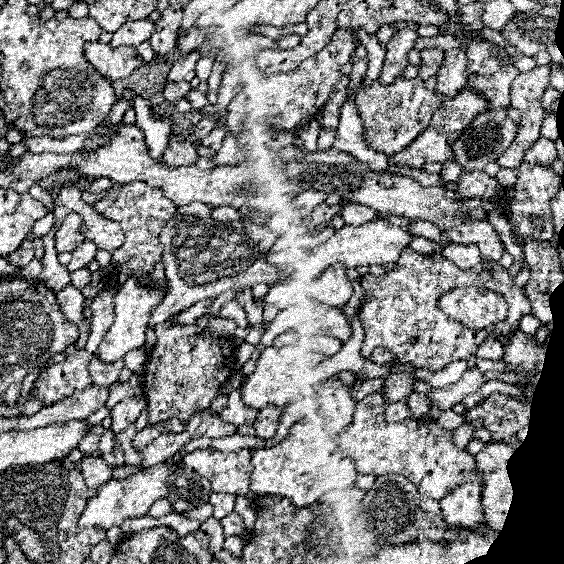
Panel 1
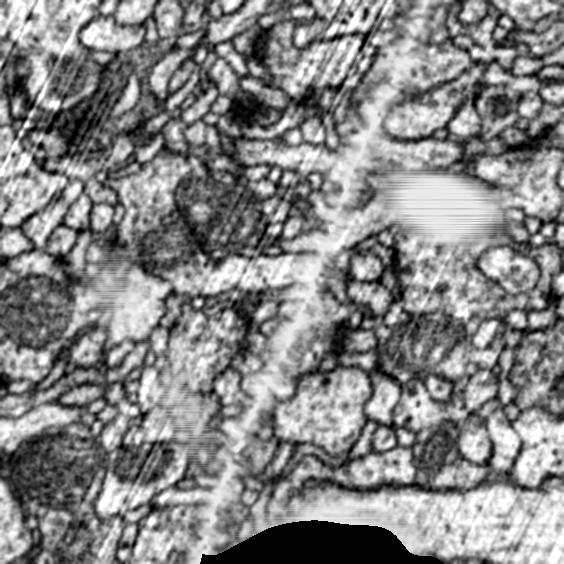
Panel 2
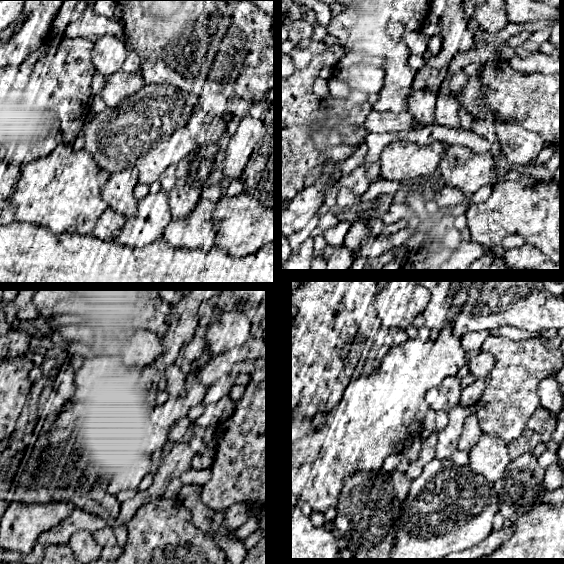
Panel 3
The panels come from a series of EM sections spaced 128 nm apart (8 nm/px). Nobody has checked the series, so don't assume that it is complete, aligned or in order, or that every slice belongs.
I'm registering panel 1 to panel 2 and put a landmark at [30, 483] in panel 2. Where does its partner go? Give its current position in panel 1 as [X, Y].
[0, 506]

